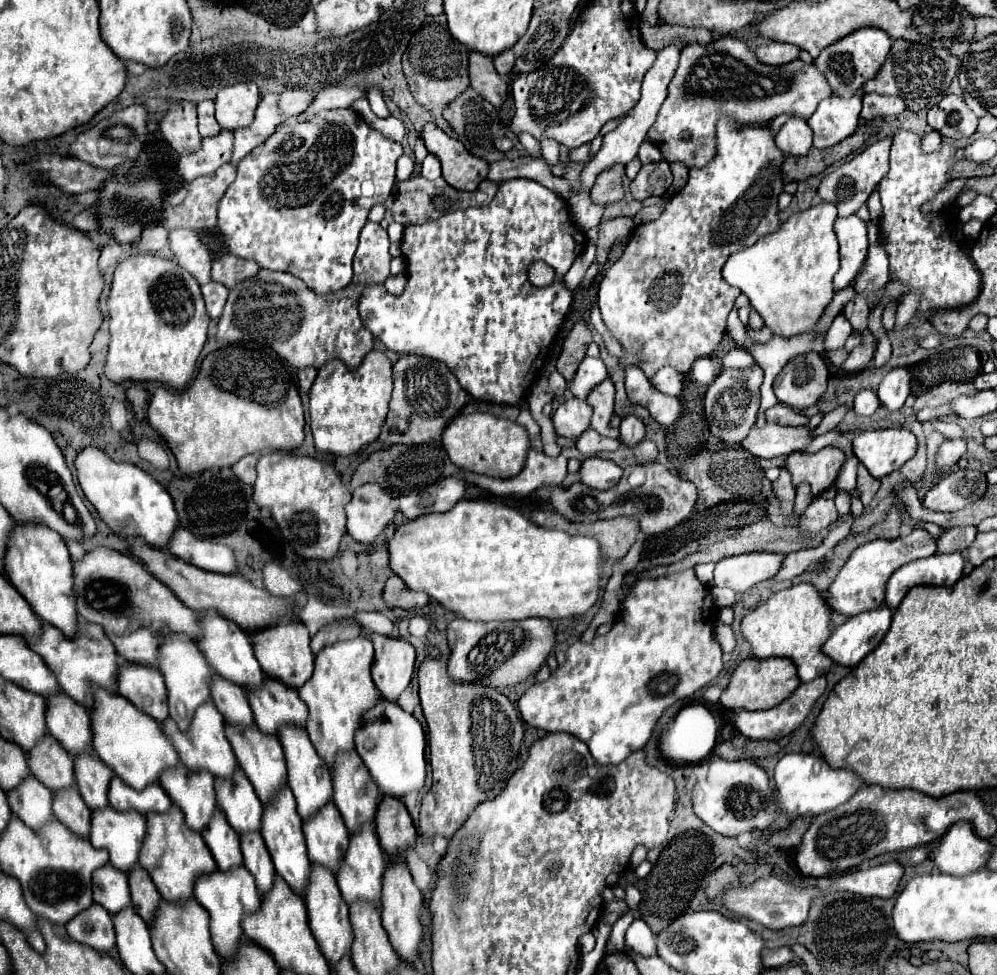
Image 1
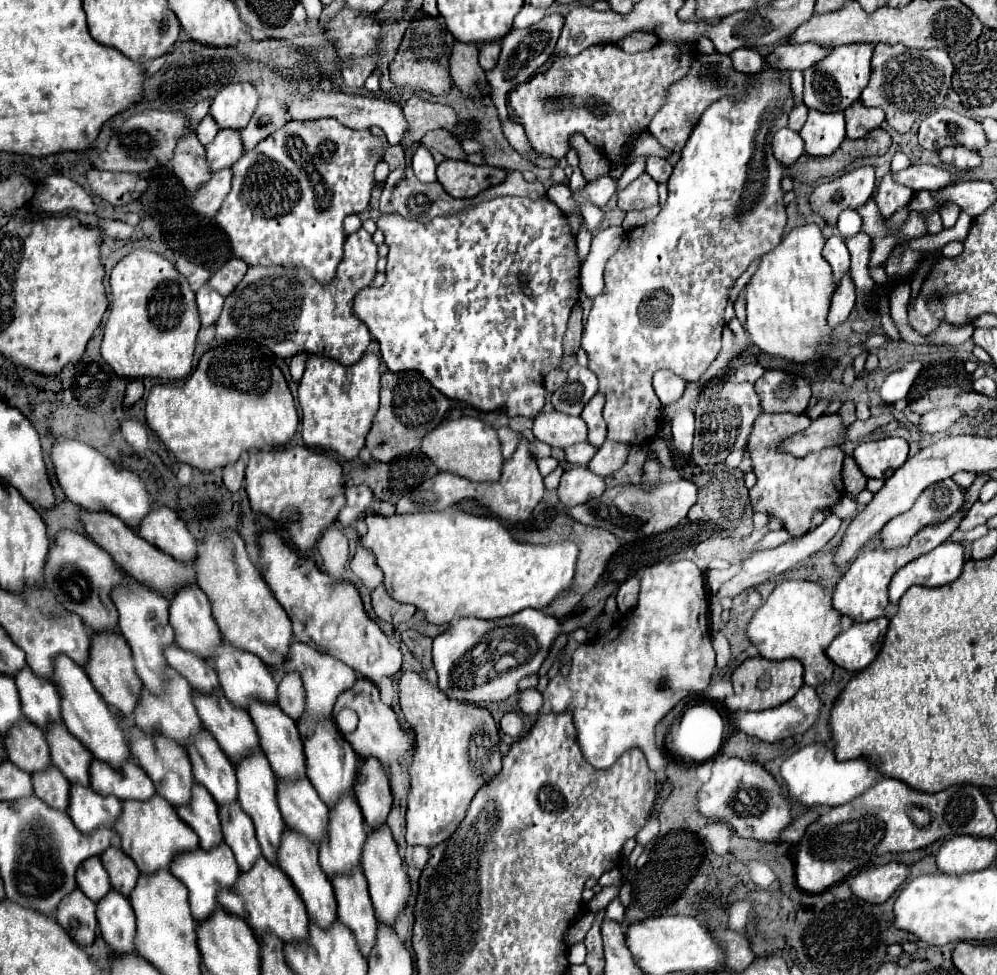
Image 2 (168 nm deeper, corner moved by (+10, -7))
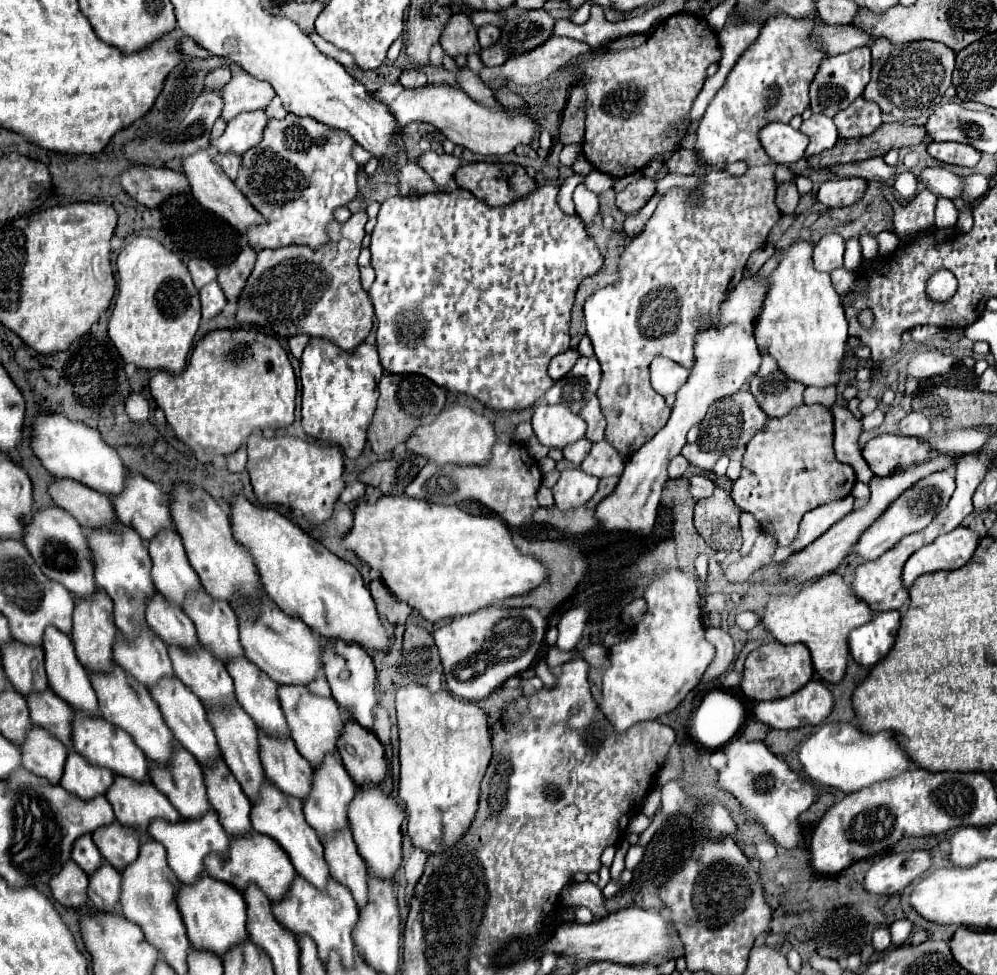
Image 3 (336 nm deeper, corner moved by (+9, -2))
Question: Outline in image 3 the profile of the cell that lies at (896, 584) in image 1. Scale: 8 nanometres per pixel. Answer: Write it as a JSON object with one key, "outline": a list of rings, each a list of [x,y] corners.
{"outline":[[[960,526],[950,534],[938,536],[932,544],[922,546],[918,552],[910,556],[902,574],[904,586],[910,588],[914,580],[922,574],[962,568],[972,558],[978,544],[980,536],[966,526]]]}

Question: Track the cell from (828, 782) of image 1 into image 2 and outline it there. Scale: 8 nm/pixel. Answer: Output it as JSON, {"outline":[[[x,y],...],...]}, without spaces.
{"outline":[[[815,743],[799,749],[791,757],[787,757],[781,763],[781,779],[787,787],[787,795],[791,801],[799,801],[805,807],[839,807],[847,801],[861,795],[865,789],[869,789],[879,775],[867,765],[865,759],[853,759],[853,761],[837,761],[833,755],[831,745]]]}

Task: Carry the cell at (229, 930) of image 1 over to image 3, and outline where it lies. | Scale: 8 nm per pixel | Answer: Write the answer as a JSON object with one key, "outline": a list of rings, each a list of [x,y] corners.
{"outline":[[[210,810],[202,820],[180,820],[178,824],[156,820],[154,824],[150,824],[150,836],[164,844],[168,852],[168,864],[182,884],[192,884],[200,876],[200,872],[204,870],[204,858],[208,854],[226,854],[230,846],[230,838],[220,826],[214,810]]]}

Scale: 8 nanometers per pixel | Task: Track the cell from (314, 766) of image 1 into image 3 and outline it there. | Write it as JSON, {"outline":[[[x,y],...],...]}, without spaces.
{"outline":[[[234,660],[228,674],[234,680],[234,694],[238,704],[250,714],[256,726],[268,730],[272,736],[290,736],[284,712],[278,702],[278,684],[266,676],[250,660]]]}

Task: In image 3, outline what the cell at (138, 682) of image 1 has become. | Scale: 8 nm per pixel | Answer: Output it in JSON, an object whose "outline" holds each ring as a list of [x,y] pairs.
{"outline":[[[98,590],[90,600],[78,600],[74,598],[74,628],[70,632],[70,638],[76,648],[76,656],[82,662],[86,670],[108,670],[112,664],[112,644],[116,636],[116,624],[112,614],[112,600],[106,596],[106,592]]]}

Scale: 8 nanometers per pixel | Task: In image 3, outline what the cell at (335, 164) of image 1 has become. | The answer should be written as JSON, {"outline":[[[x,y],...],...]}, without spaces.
{"outline":[[[286,114],[286,118],[282,120],[270,120],[264,130],[262,142],[242,156],[242,166],[236,178],[236,186],[268,220],[268,224],[264,226],[250,228],[250,232],[246,234],[248,246],[254,250],[262,250],[288,244],[306,244],[310,248],[320,248],[322,244],[326,244],[326,224],[334,220],[334,208],[346,206],[358,192],[356,174],[360,166],[350,156],[354,144],[356,142],[346,132],[334,130],[308,116],[302,118],[296,114]]]}

